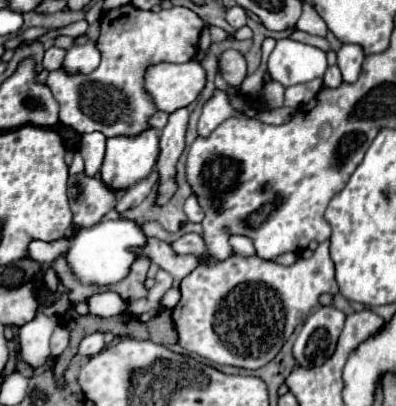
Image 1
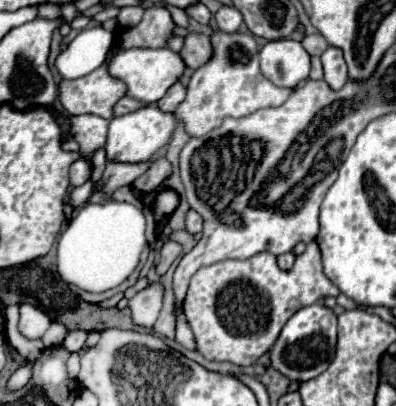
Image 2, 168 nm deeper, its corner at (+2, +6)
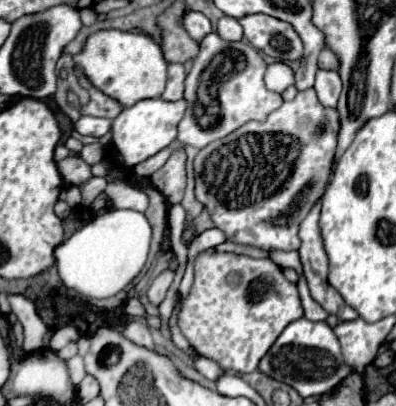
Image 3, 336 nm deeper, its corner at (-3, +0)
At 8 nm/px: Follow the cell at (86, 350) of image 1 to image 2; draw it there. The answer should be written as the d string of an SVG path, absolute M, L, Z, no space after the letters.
M78 330L78 332L68 332L68 336L64 338L62 346L64 346L68 352L78 352L78 350L84 348L86 338L88 338L88 332L82 332L82 330Z

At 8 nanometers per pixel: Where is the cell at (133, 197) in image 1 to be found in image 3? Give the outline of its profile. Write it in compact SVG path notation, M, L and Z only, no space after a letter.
M175 150L171 158L165 162L165 166L161 166L151 176L151 184L165 196L167 204L177 204L183 200L183 190L187 180L185 164L187 164L185 150Z

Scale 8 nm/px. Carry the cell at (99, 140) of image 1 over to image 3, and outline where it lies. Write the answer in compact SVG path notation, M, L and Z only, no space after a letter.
M81 116L77 122L75 122L75 130L79 134L85 134L85 136L103 136L107 134L111 128L111 120L109 118L97 118L97 116Z

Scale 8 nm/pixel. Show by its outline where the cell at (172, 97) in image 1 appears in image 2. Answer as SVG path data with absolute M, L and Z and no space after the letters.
M170 48L112 50L108 54L108 70L114 78L120 78L126 82L130 98L136 98L146 104L154 104L170 90L170 86L180 82L182 74L186 70L186 62L182 60L182 56L178 52L172 52Z

